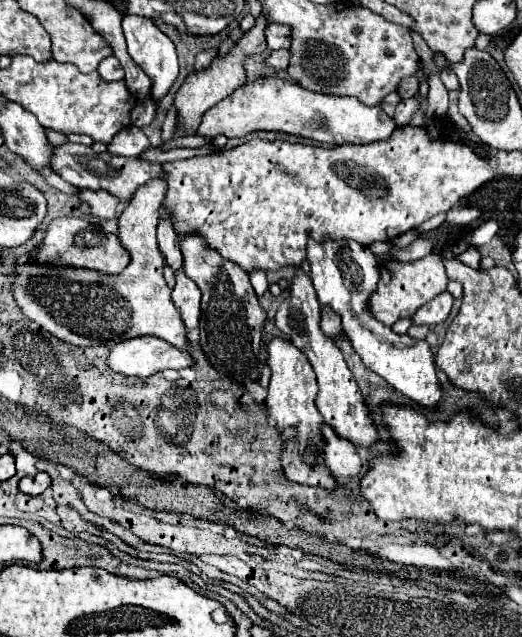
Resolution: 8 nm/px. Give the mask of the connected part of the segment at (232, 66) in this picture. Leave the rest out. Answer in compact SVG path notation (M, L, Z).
M264 16L256 18L256 24L252 30L248 30L232 48L228 54L224 56L214 56L210 66L206 66L204 70L192 70L186 80L182 82L182 86L178 88L178 92L174 94L174 108L176 108L176 126L174 126L174 138L184 138L184 136L194 136L198 122L202 120L206 108L212 108L214 104L218 104L220 100L224 100L226 96L230 96L234 90L242 88L242 84L246 84L246 70L244 70L244 62L250 54L254 52L264 52L266 50L266 38L264 38L264 28L266 28L266 20Z

